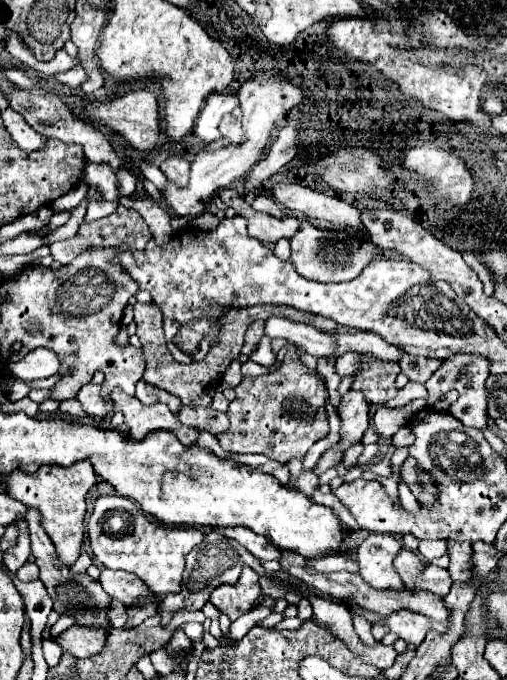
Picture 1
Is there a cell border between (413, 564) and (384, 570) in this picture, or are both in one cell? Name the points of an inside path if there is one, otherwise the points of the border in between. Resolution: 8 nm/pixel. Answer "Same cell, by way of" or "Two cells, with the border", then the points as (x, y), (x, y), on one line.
Two cells, with the border (404, 548), (400, 549), (393, 564), (400, 579), (404, 582), (405, 588)

